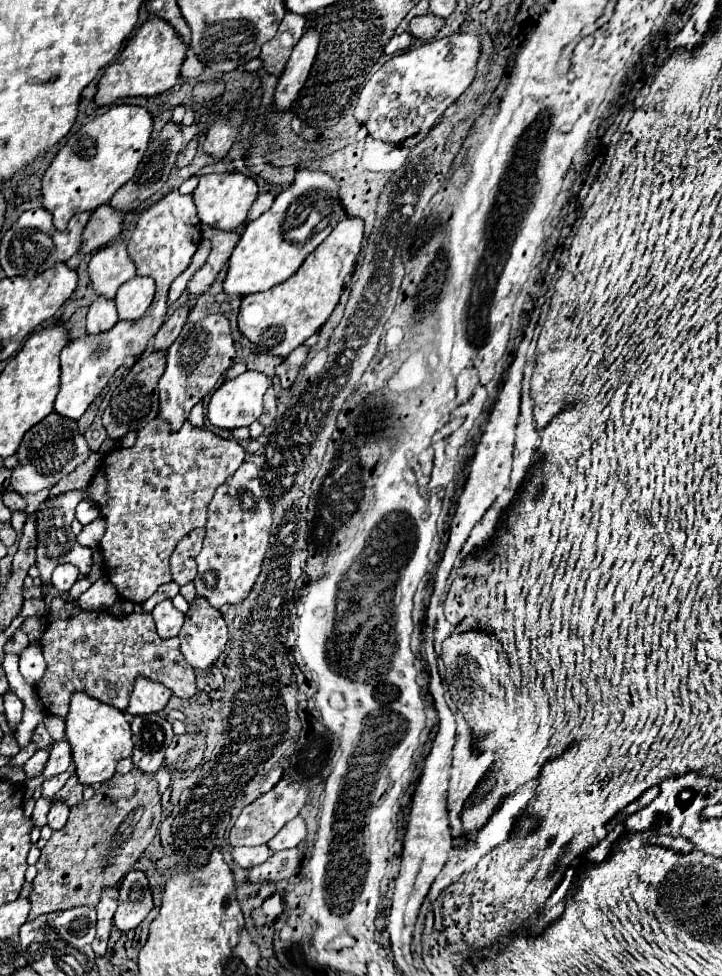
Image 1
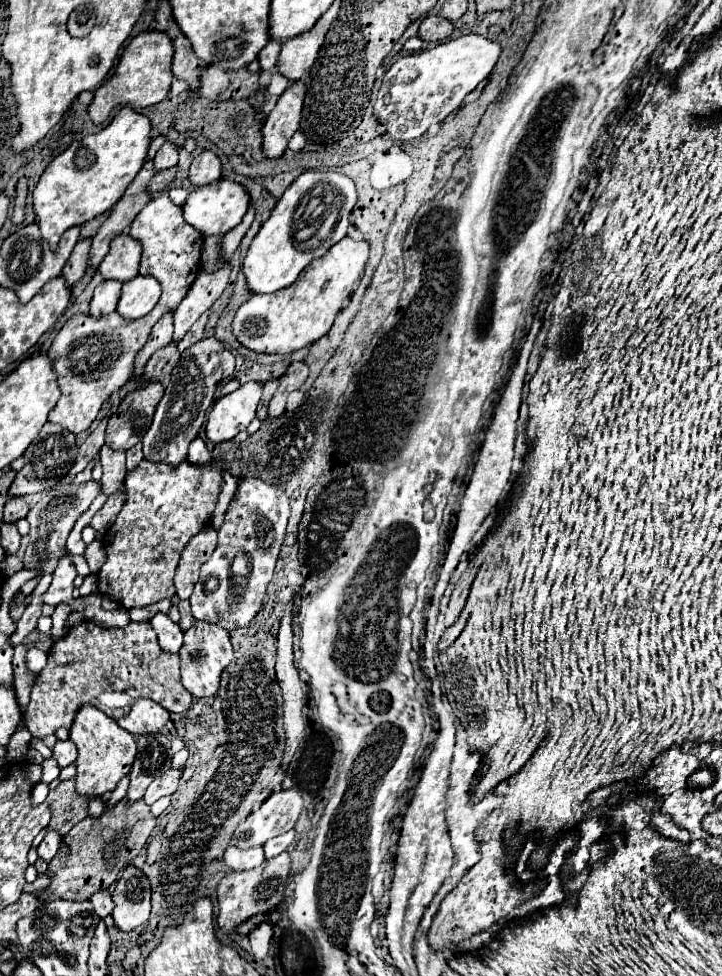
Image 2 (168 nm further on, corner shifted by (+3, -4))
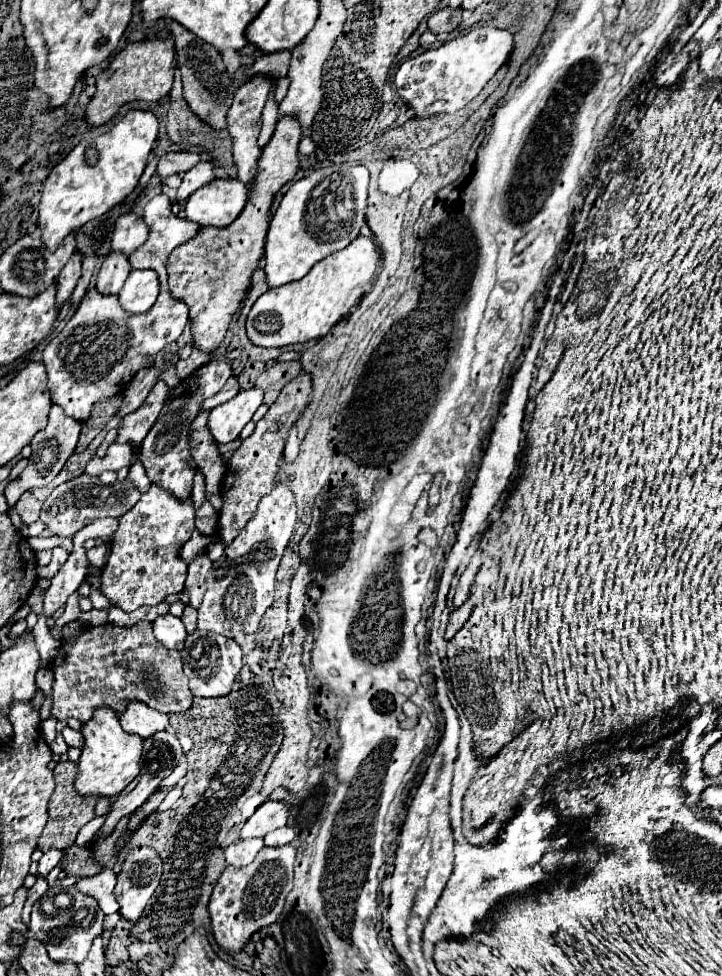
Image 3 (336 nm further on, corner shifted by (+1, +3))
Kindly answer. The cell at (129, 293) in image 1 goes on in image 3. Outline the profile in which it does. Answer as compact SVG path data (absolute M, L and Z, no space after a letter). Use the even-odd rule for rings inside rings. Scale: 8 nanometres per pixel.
M131 270L119 292L119 302L127 312L147 312L159 296L159 278L153 270Z

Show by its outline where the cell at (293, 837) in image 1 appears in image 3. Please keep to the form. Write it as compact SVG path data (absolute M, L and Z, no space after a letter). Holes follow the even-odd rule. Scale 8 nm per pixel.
M283 826L277 828L273 832L269 832L265 836L265 846L283 846L283 844L291 844L295 838L295 830L291 826Z

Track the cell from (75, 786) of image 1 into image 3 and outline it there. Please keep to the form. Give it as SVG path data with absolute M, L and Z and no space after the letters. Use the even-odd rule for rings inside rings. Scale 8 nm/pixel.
M59 762L57 766L55 766L55 770L53 770L53 774L55 774L55 792L53 792L53 796L51 796L51 800L49 800L49 820L47 820L47 826L45 826L45 830L43 830L43 834L39 836L39 842L37 842L37 846L45 852L45 850L49 850L49 848L59 848L59 850L63 850L63 848L67 848L67 846L71 846L73 842L75 842L75 838L77 838L77 834L79 834L79 830L91 820L91 818L95 818L95 802L97 802L97 798L83 798L77 790L75 790L75 786L73 786L73 778L75 778L75 774L77 774L77 764L75 762Z

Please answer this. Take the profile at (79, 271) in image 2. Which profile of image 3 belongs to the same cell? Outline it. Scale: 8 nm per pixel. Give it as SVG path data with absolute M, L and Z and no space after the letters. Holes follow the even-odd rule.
M75 252L69 258L67 266L61 270L61 274L57 278L57 284L59 284L59 288L57 288L57 306L61 306L73 294L75 284L81 276L81 260L83 260L83 256L79 252Z

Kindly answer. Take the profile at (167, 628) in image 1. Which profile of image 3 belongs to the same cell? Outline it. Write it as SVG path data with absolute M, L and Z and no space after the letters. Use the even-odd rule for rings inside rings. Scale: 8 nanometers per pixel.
M171 614L159 616L153 622L153 630L155 630L155 638L169 650L181 650L183 648L183 640L187 636L187 630L181 622L181 618L175 618Z

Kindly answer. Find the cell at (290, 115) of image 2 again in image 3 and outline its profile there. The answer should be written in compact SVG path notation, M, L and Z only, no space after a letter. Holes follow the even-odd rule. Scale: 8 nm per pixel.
M279 118L275 132L257 162L255 182L239 218L225 228L201 228L195 238L177 246L167 260L169 290L175 298L189 306L193 340L203 352L211 352L215 346L219 346L241 298L245 296L245 290L251 284L251 274L259 266L259 258L263 254L269 226L267 212L273 202L273 194L285 182L289 182L299 168L299 140L299 122L295 122L295 118Z

